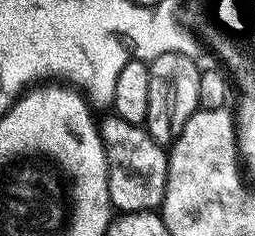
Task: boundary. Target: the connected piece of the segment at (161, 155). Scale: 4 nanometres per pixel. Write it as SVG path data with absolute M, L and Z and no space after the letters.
M108 115L98 122L99 136L107 152L107 182L112 210L120 214L146 213L162 206L167 182L167 153L144 128Z

